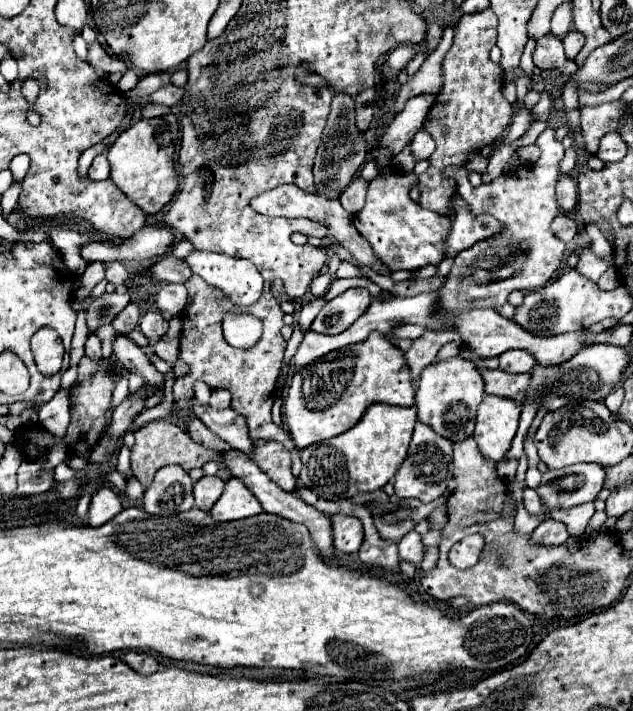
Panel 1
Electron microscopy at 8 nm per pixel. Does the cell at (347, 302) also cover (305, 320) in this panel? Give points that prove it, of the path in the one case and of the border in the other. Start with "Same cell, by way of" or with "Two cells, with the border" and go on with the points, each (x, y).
Two cells, with the border (309, 330), (311, 324), (314, 322), (314, 319), (318, 316), (318, 313), (326, 306), (327, 302)

